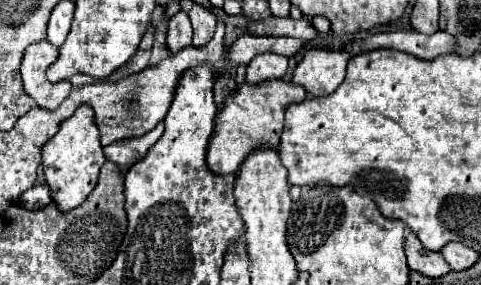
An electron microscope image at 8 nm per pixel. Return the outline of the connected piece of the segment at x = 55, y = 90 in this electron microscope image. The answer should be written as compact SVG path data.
M43 39L41 43L33 43L27 47L21 63L21 79L25 91L37 101L43 109L55 109L69 95L71 83L59 81L51 83L45 75L47 67L57 59L57 47Z

